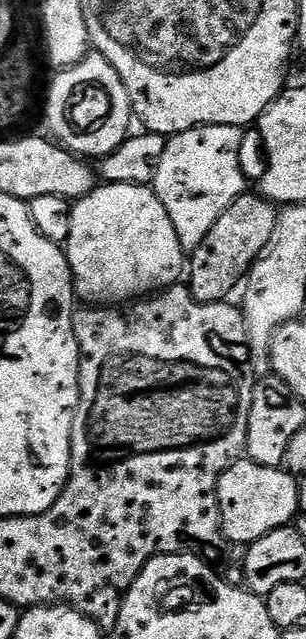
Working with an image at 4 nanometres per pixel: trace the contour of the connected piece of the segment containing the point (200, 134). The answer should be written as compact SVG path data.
M194 126L192 130L168 137L165 152L155 169L153 189L165 212L169 212L169 220L173 220L173 229L177 231L177 240L184 252L198 248L221 214L245 193L243 162L239 159L243 150L243 134L238 126Z

